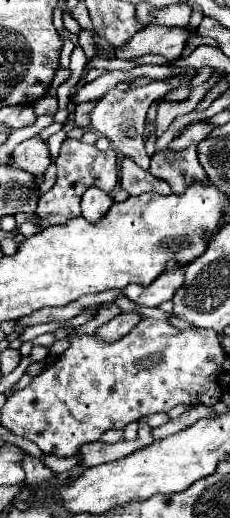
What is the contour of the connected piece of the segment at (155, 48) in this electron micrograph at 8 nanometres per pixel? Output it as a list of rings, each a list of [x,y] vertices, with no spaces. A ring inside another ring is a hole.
[[[144,27],[138,31],[132,39],[128,39],[124,45],[114,47],[114,55],[118,59],[138,59],[144,55],[162,55],[168,61],[174,61],[182,55],[182,49],[186,45],[188,31],[168,29],[168,27]]]

